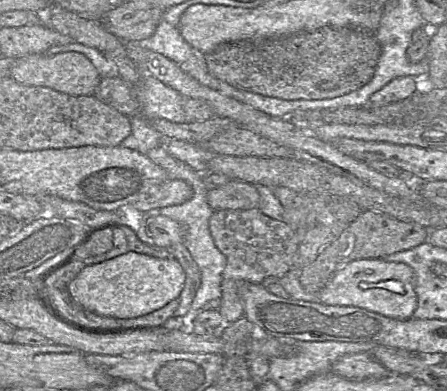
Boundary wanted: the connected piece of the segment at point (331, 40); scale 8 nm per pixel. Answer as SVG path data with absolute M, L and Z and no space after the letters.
M331 26L225 42L204 54L207 69L220 81L240 90L284 100L331 99L355 91L372 80L380 55L375 32Z

